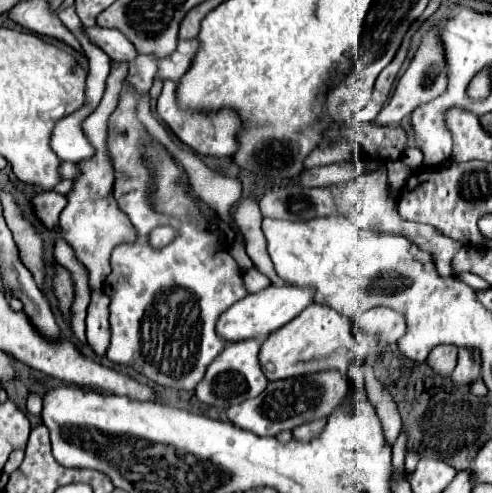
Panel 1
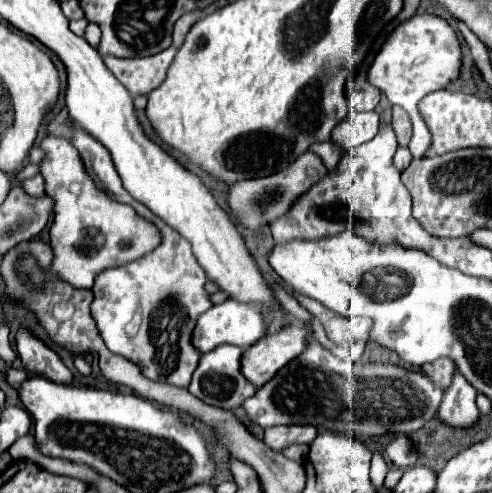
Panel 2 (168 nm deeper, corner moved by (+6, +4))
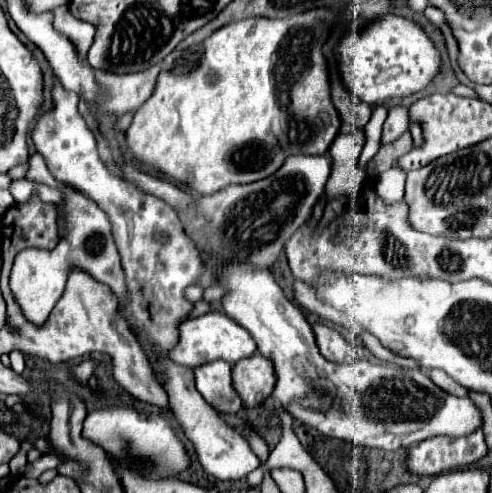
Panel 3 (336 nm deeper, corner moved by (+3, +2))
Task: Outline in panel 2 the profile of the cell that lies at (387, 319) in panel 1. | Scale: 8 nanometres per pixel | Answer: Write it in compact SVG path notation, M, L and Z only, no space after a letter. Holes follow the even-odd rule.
M335 316L327 320L323 326L327 332L327 338L337 346L349 346L357 340L369 342L369 320Z

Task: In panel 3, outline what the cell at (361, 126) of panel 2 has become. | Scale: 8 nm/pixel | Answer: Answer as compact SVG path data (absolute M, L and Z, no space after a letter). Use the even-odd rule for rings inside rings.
M354 130L350 134L338 134L328 148L332 160L332 172L326 182L326 196L334 198L340 194L356 196L366 182L366 172L356 168L360 152L364 148L364 130Z

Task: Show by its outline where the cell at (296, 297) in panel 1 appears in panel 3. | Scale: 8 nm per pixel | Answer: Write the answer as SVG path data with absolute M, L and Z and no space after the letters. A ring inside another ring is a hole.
M208 312L204 316L190 318L180 326L180 340L178 340L176 348L172 350L170 358L174 362L178 362L180 366L196 368L200 364L208 364L218 358L222 358L230 364L236 364L238 360L248 358L254 352L256 352L256 342L236 320L228 318L228 314L224 314L224 312Z

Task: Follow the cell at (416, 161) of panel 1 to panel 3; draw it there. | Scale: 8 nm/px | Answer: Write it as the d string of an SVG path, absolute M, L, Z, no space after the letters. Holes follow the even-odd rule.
M392 166L376 180L376 190L380 192L380 198L386 198L388 202L400 202L404 198L404 180L406 172L400 166Z

